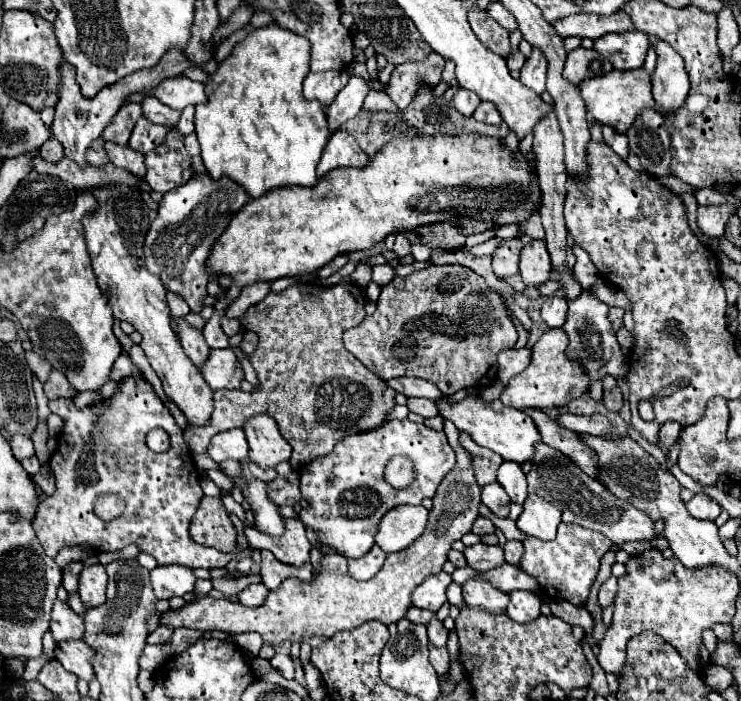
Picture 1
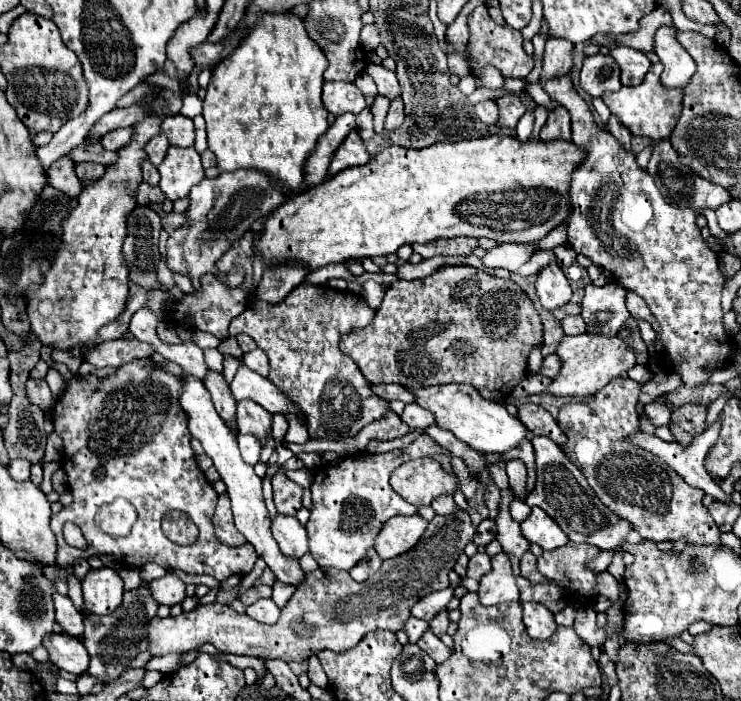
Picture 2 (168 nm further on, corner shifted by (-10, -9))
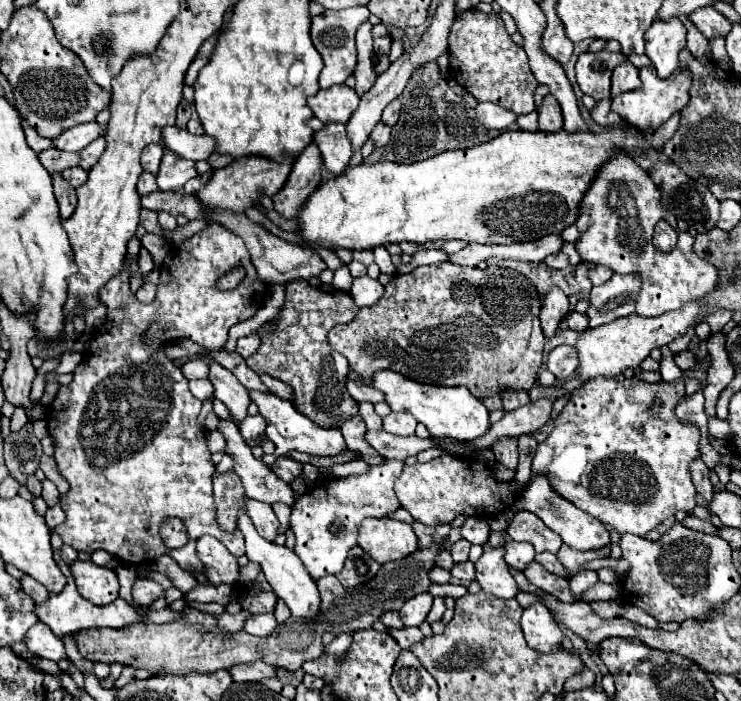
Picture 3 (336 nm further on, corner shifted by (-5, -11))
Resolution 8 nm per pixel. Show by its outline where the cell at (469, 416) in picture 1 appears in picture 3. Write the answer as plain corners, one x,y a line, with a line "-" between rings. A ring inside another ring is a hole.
381,370
373,374
371,386
385,394
385,402
391,412
409,412
417,422
425,424
431,436
435,438
453,438
459,442
471,442
483,436
489,430
489,412
481,400
477,400
465,386
447,388
447,386
431,386
409,380
393,370

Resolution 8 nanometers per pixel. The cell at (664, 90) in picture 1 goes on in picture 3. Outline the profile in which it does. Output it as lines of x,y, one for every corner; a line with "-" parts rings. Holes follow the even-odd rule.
679,18
673,20
655,20
645,32
647,58
657,68
659,78
669,78
679,66
679,52
685,48
687,28

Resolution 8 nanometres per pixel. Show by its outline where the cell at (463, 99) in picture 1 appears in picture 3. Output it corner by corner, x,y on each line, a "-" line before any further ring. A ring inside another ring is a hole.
483,102
475,108
475,114
477,118
481,120
481,124
485,128
497,128
497,130
505,130
505,128
511,128
517,120
517,114
493,104
493,102

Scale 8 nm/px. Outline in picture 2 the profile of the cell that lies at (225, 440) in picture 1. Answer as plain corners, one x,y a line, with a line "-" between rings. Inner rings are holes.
238,434
238,444
240,444
240,452
242,452
242,460
250,466
254,466
258,460
260,460
260,442
258,438
254,436
244,436
244,434

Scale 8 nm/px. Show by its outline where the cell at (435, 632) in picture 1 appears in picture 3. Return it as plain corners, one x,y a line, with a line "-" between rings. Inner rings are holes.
433,598
433,608
431,608
431,612
427,614
427,622
433,624
433,622
441,620
443,612
445,612
445,602
443,602
443,598

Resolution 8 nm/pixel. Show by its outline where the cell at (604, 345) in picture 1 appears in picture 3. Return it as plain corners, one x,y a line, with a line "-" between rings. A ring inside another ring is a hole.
613,274
603,286
591,290
591,308
587,310
589,326
601,326
615,318
635,312
635,302
641,290
641,276

